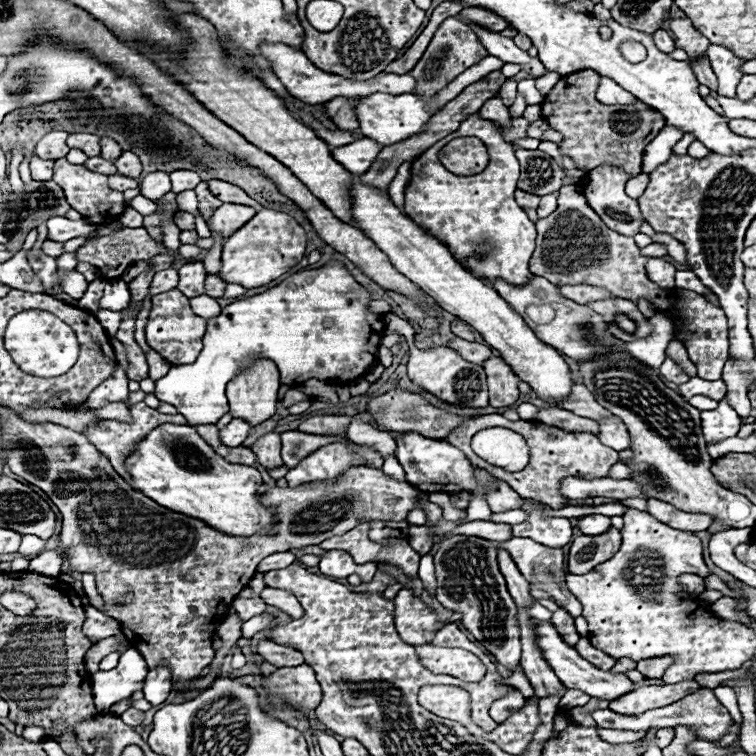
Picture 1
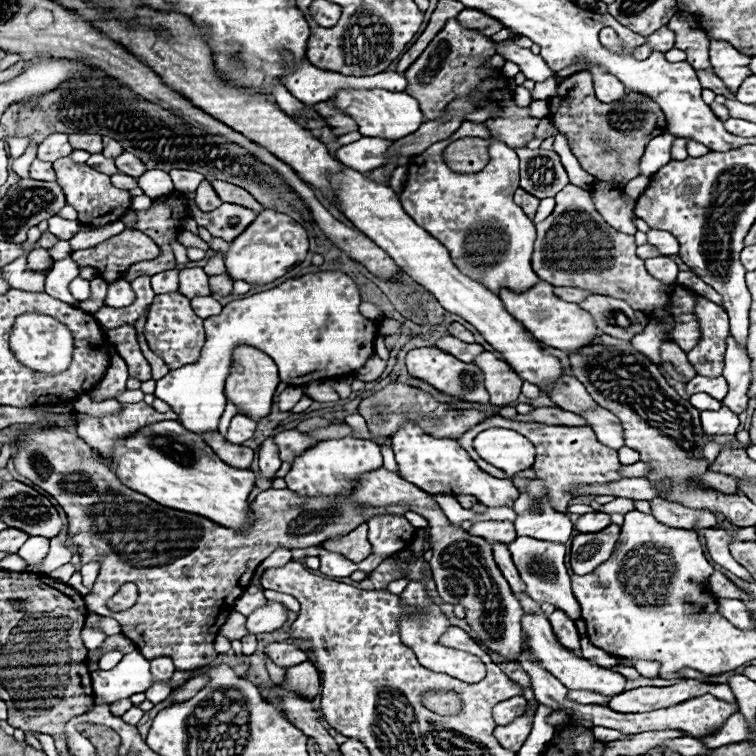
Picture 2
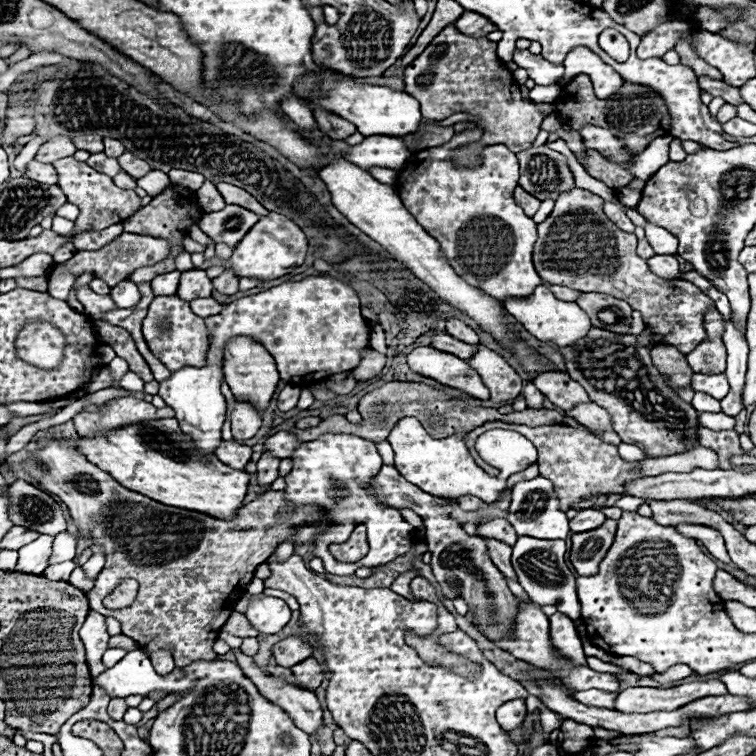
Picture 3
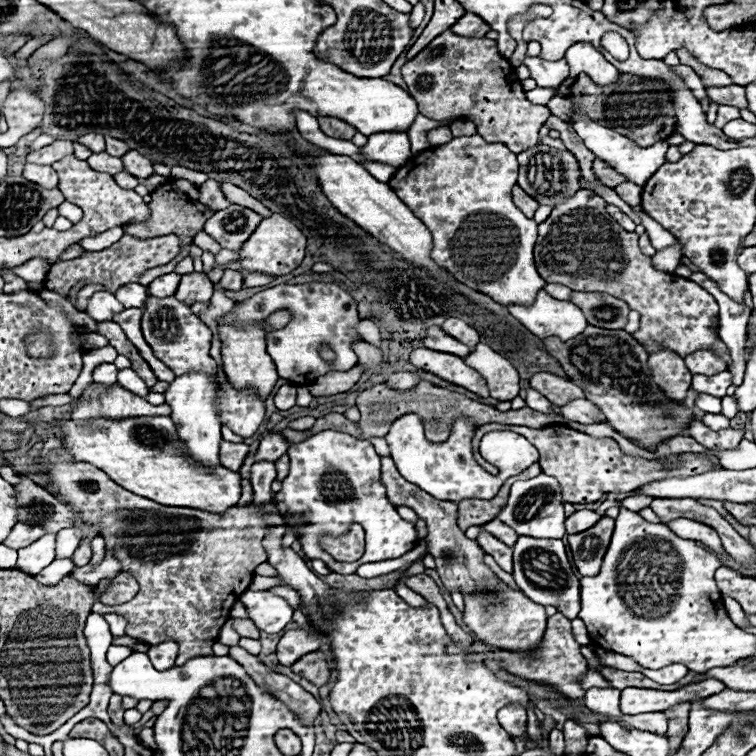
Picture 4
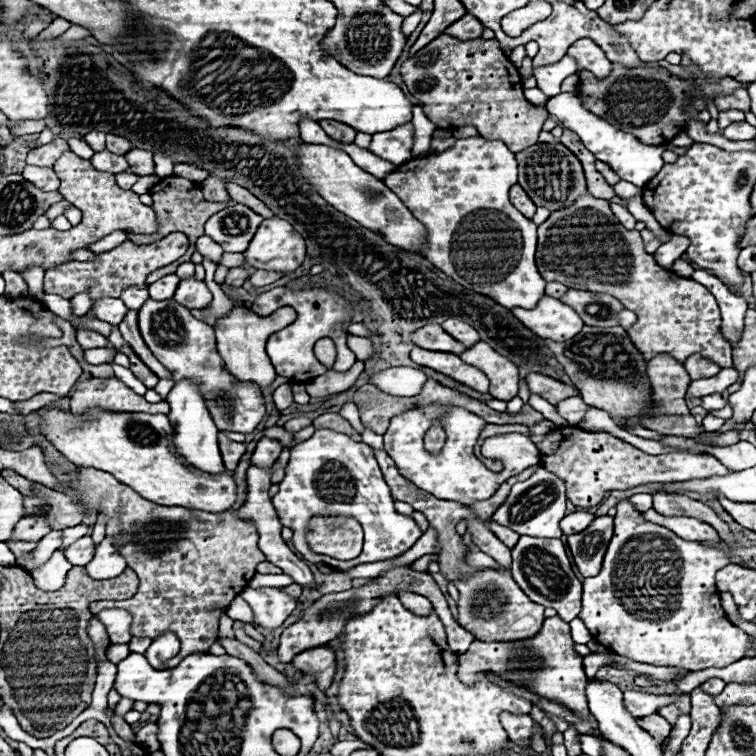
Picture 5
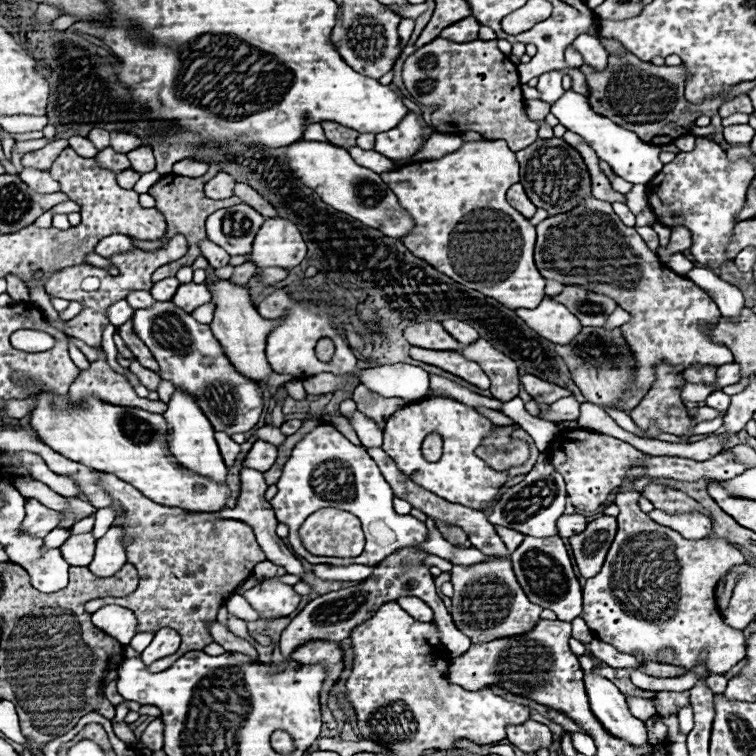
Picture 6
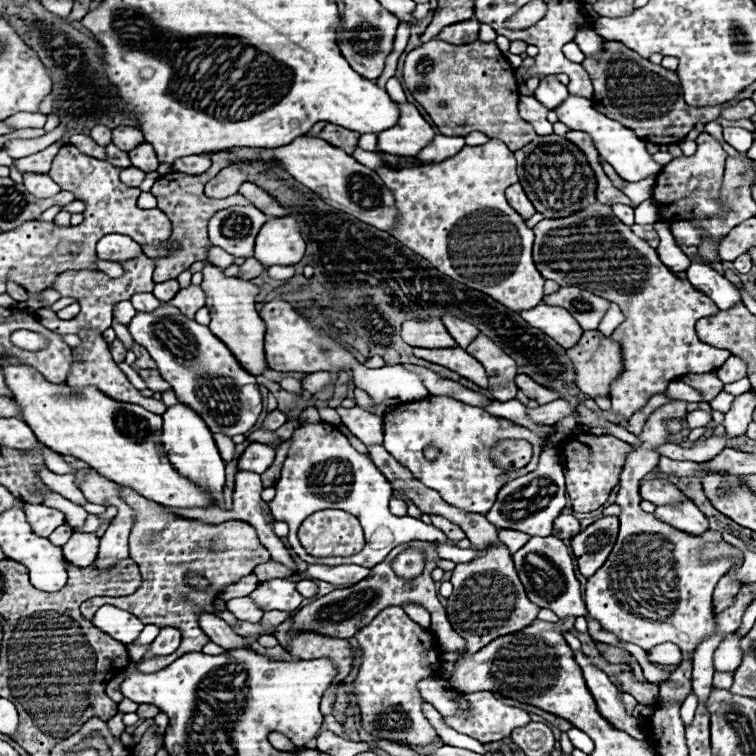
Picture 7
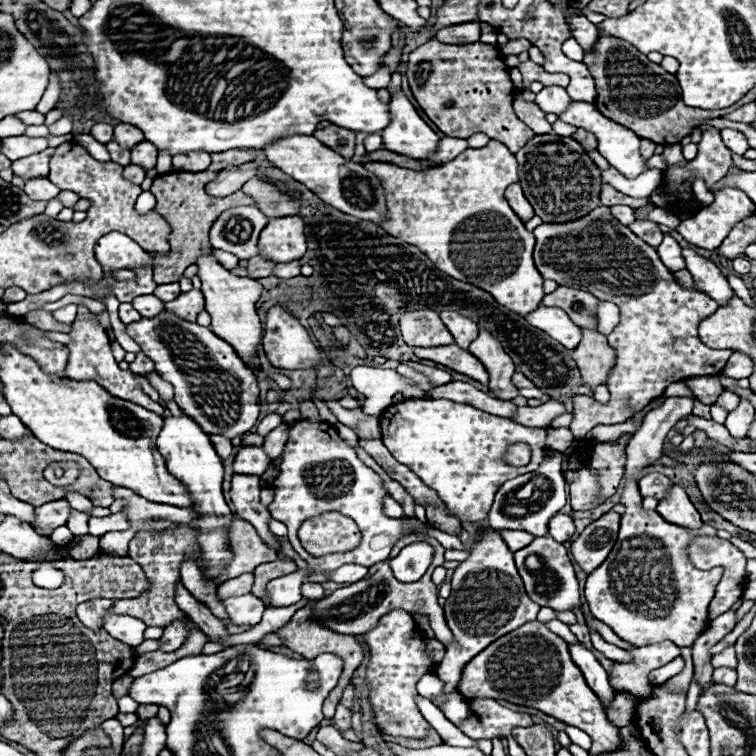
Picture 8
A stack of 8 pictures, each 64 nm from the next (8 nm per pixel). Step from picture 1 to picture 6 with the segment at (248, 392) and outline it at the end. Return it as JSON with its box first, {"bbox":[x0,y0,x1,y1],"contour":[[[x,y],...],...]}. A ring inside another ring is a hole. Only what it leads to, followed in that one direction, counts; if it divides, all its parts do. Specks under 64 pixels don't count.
{"bbox":[210,276,281,382],"contour":[[[214,276],[214,288],[212,288],[212,302],[216,304],[216,310],[214,310],[214,320],[210,322],[210,328],[216,340],[220,342],[222,350],[226,352],[226,358],[236,368],[236,372],[240,372],[242,376],[256,380],[256,382],[264,382],[274,372],[264,354],[266,338],[272,332],[272,328],[276,328],[281,318],[267,320],[258,316],[250,300],[248,288],[238,286],[230,280],[216,280],[216,276]]]}

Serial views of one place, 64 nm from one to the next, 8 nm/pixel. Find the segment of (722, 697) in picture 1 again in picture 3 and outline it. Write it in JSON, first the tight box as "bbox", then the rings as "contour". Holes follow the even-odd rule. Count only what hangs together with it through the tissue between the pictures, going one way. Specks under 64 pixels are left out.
{"bbox":[614,680,728,712],"contour":[[[720,680],[688,682],[674,688],[626,688],[618,692],[614,708],[618,712],[656,712],[670,710],[698,700],[702,696],[726,696],[728,690]]]}

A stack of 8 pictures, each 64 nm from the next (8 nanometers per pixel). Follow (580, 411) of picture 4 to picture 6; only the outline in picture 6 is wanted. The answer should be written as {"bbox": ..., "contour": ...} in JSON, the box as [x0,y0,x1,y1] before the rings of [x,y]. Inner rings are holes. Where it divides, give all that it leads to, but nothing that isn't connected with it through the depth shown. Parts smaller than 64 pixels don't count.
{"bbox":[540,396,580,422],"contour":[[[574,396],[562,398],[554,404],[550,404],[548,412],[540,412],[540,418],[550,420],[550,422],[558,422],[558,420],[578,420],[580,416],[580,402]]]}

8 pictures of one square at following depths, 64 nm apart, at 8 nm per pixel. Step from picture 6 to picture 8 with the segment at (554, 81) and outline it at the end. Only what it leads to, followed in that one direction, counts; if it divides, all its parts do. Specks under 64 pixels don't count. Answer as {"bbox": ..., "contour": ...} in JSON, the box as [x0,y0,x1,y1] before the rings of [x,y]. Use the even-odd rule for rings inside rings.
{"bbox":[536,86,570,114],"contour":[[[544,86],[536,94],[536,104],[546,112],[546,114],[560,114],[566,104],[570,104],[570,96],[566,94],[564,88],[560,86]]]}

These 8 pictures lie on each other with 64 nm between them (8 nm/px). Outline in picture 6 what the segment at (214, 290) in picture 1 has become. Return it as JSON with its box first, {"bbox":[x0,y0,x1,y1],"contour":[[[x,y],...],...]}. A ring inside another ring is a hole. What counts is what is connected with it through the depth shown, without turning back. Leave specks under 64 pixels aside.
{"bbox":[232,262,258,286],"contour":[[[244,262],[242,266],[236,266],[234,268],[234,274],[232,274],[232,282],[234,284],[240,284],[240,286],[244,286],[252,276],[256,276],[258,274],[258,266],[256,264],[250,264],[250,262]]]}

